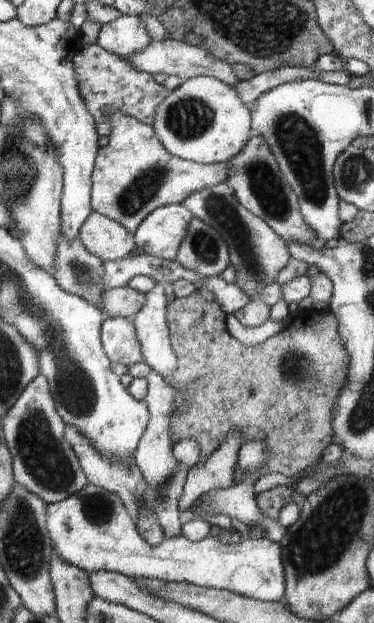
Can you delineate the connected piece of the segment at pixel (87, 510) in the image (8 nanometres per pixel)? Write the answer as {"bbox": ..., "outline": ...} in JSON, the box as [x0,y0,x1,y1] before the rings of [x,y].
{"bbox":[47,483,285,602],"outline":[[[87,483],[79,490],[58,503],[51,503],[47,510],[47,532],[51,537],[53,549],[63,560],[89,572],[111,571],[125,574],[136,579],[157,579],[169,583],[187,583],[195,586],[221,589],[241,594],[265,602],[280,602],[285,596],[283,558],[279,544],[269,538],[256,539],[247,537],[237,544],[223,544],[216,536],[209,536],[199,541],[190,541],[181,535],[179,538],[166,538],[159,546],[151,546],[139,534],[136,524],[127,514],[127,509],[118,494],[107,492],[99,486]]]}

